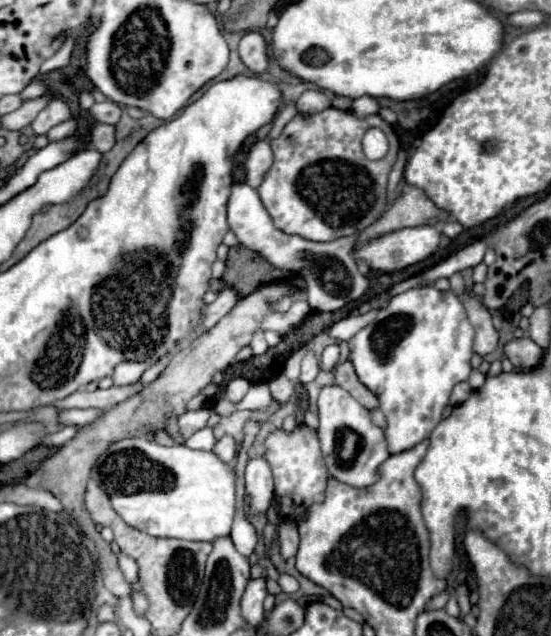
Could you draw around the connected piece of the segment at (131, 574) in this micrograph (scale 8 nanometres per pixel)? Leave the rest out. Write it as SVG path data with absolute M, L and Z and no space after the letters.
M124 553L118 555L118 563L120 563L120 569L124 573L124 579L128 583L136 583L138 581L138 563L134 559L130 559L130 557L126 557Z

